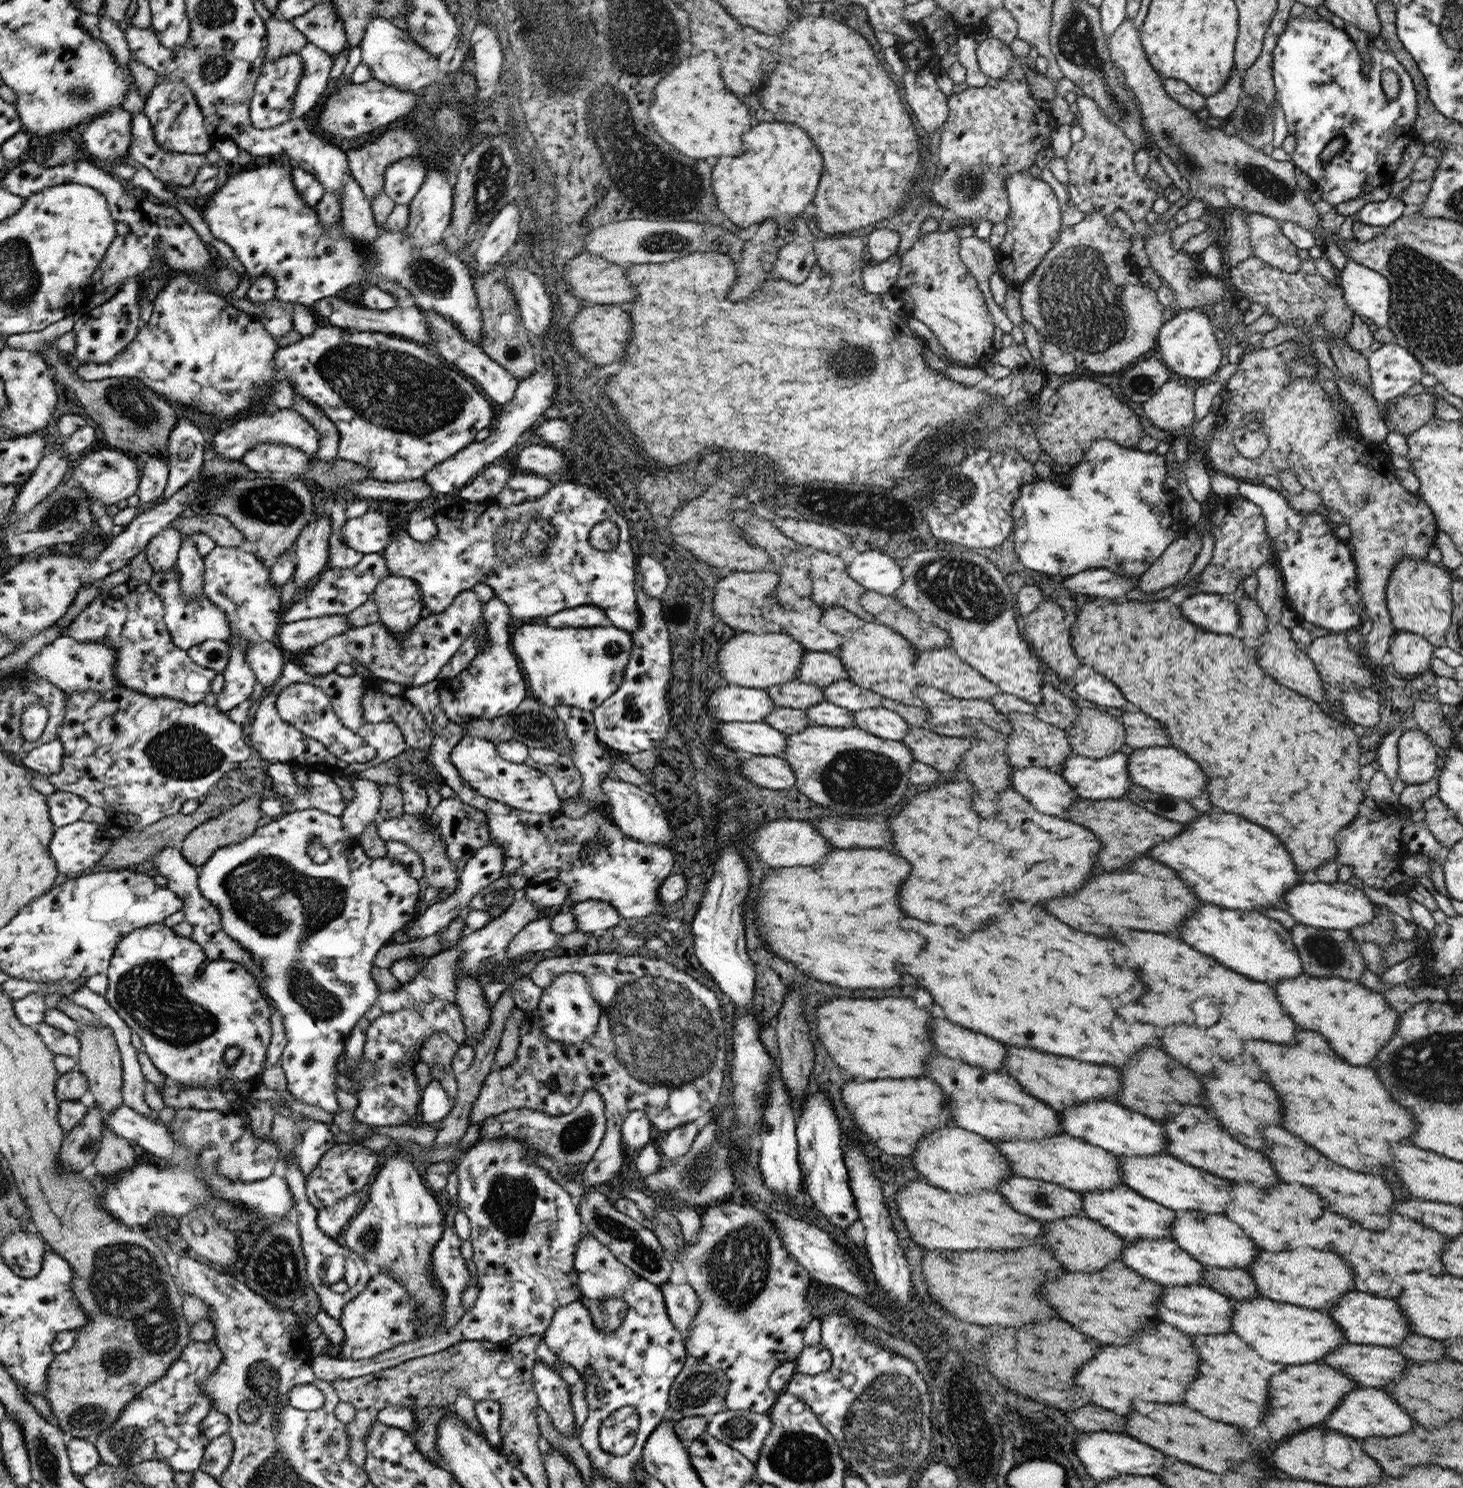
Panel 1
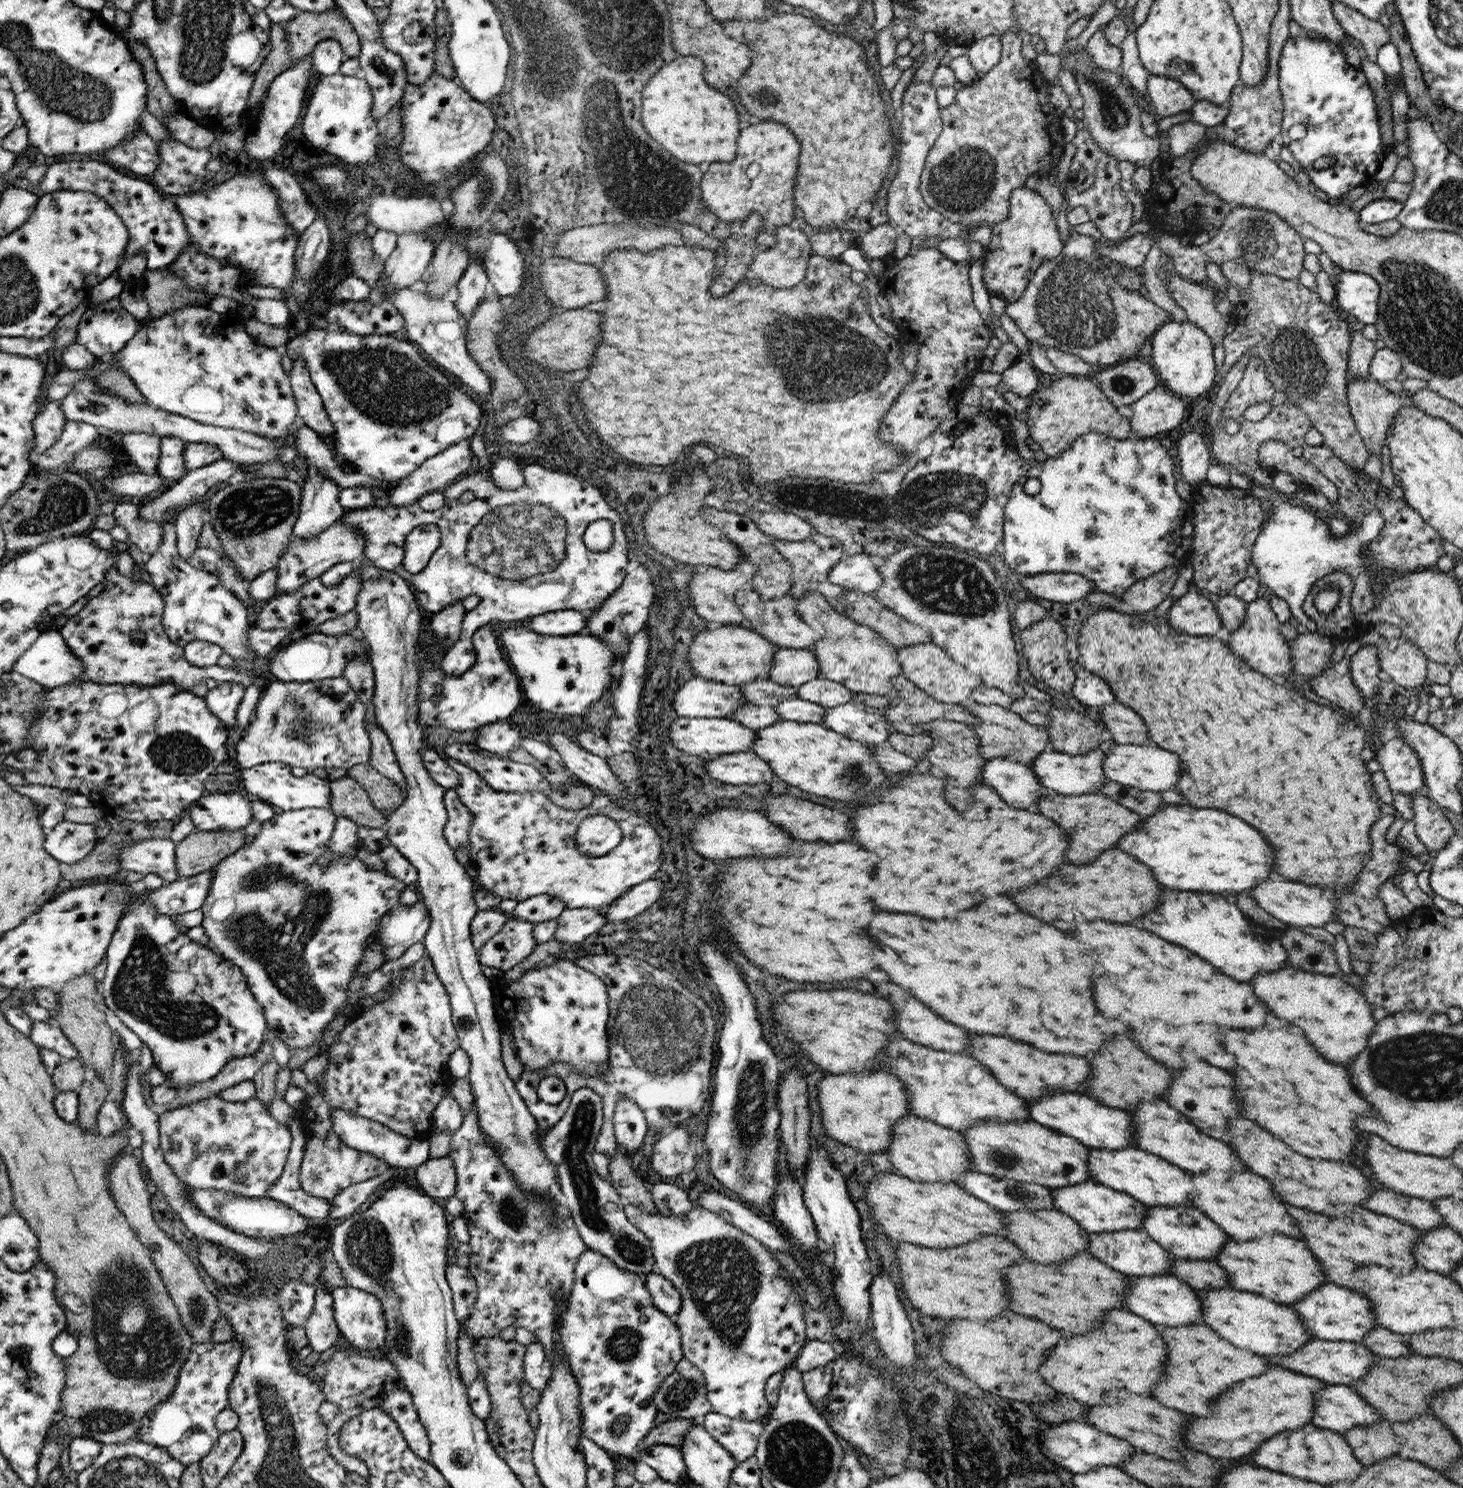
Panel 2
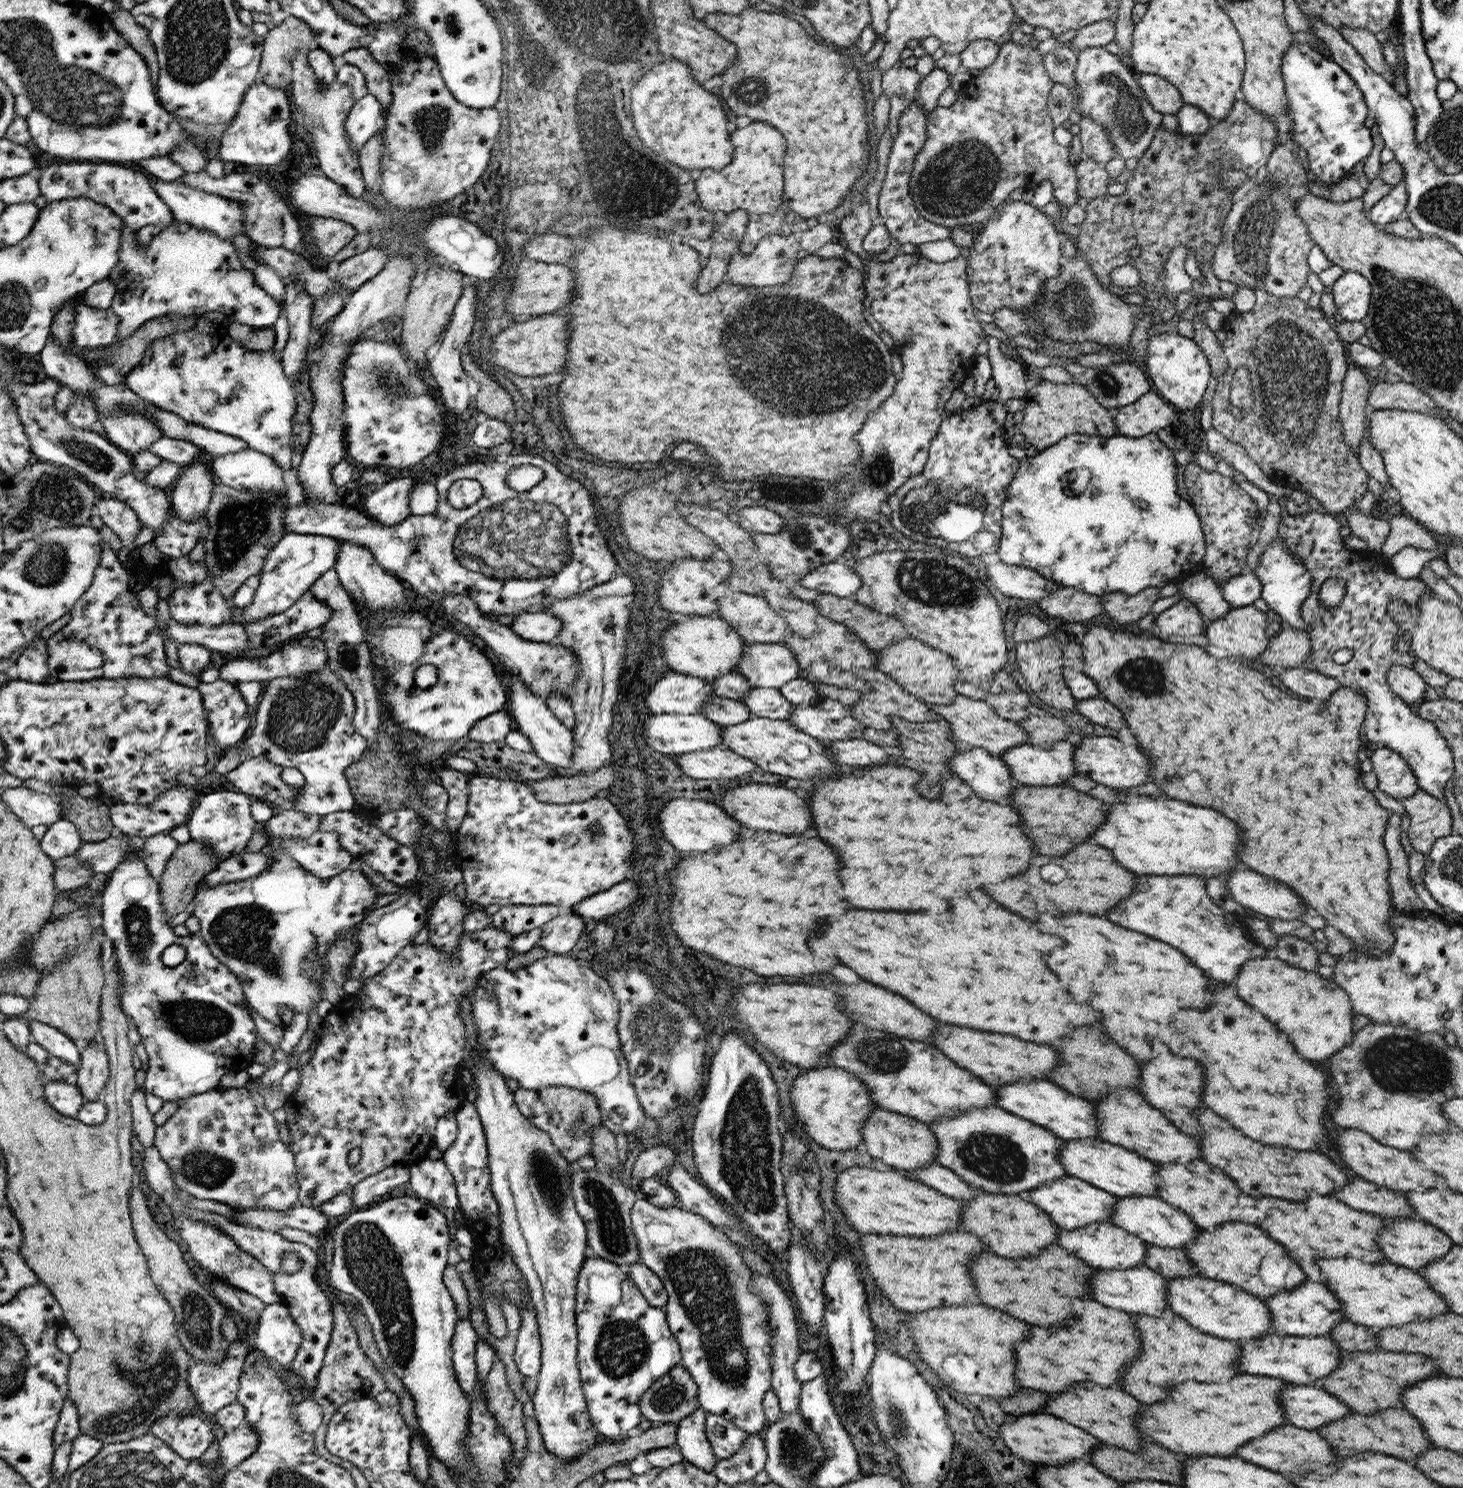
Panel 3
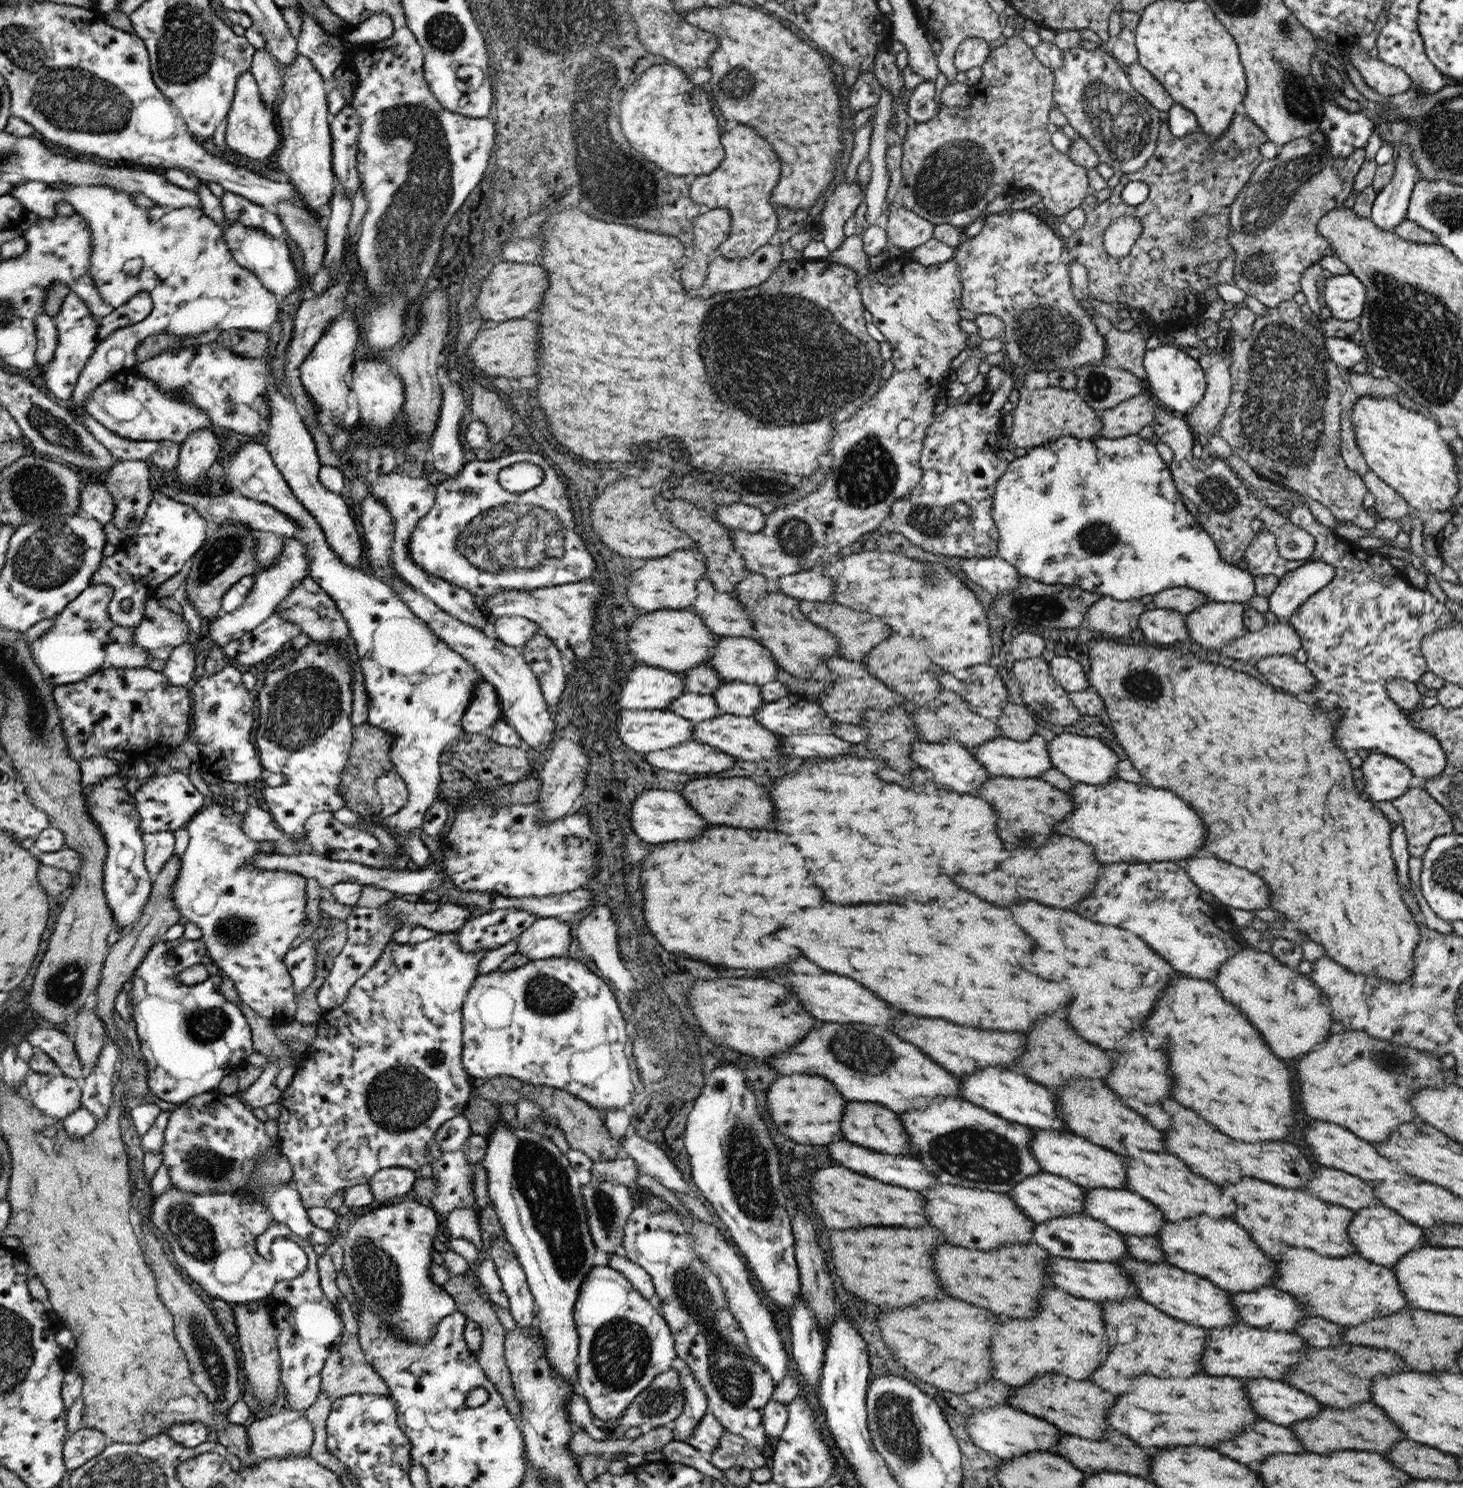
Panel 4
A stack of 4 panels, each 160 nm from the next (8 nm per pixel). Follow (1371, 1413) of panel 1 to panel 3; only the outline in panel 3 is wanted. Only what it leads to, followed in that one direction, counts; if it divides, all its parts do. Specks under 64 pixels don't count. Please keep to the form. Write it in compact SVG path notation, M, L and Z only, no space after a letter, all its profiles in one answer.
M1318 1385L1284 1386L1280 1400L1286 1410L1286 1424L1309 1431L1340 1420L1354 1412L1337 1396Z

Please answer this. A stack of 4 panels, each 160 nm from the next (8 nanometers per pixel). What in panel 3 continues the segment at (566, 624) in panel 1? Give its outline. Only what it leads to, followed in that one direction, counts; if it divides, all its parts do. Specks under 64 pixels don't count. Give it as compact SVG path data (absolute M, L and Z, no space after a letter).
M550 612L522 613L510 626L512 631L528 642L551 643L562 631L562 622Z

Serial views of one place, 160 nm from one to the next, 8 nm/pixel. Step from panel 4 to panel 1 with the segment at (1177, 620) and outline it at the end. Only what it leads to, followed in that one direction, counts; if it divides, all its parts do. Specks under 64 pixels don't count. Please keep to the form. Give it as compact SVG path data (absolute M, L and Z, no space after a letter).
M1196 593L1180 605L1180 612L1188 622L1204 628L1206 632L1230 635L1241 628L1240 614L1234 601L1225 601L1222 595Z

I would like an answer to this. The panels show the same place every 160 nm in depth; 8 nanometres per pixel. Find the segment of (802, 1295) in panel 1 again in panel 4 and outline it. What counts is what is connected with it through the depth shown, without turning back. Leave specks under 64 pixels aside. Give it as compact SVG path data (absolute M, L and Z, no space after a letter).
M637 1206L632 1210L623 1232L622 1253L646 1269L652 1277L656 1289L656 1296L660 1298L663 1316L670 1325L674 1334L675 1349L678 1357L683 1360L696 1380L699 1381L707 1395L707 1408L724 1424L732 1434L741 1436L749 1443L755 1444L763 1455L766 1444L766 1432L762 1424L763 1408L772 1399L776 1384L771 1373L756 1360L751 1352L745 1332L741 1329L736 1316L729 1309L725 1288L721 1285L718 1275L715 1275L709 1266L695 1255L693 1236L685 1222L672 1212L654 1212L648 1206Z

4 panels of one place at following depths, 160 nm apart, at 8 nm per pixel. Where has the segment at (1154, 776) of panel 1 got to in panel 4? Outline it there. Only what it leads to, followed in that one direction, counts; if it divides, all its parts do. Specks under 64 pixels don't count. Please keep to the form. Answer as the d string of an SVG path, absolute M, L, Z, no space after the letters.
M1063 733L1049 741L1047 749L1051 756L1053 767L1077 783L1106 784L1113 778L1118 777L1116 768L1118 768L1121 760L1118 753L1112 750L1102 739L1074 733Z

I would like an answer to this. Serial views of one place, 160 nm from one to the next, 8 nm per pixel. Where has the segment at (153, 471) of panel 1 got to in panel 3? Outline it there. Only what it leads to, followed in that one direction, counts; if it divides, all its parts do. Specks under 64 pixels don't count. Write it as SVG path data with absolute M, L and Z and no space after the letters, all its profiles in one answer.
M121 404L107 416L100 416L109 440L129 455L140 454L163 438L163 432L153 418L137 412L133 406Z

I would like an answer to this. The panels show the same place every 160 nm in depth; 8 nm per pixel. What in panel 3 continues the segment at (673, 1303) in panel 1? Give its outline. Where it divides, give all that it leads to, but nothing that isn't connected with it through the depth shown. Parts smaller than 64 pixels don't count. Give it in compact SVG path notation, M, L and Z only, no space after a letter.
M642 1262L630 1264L625 1269L630 1273L647 1300L656 1308L665 1310L665 1307L668 1306L668 1293L660 1277Z

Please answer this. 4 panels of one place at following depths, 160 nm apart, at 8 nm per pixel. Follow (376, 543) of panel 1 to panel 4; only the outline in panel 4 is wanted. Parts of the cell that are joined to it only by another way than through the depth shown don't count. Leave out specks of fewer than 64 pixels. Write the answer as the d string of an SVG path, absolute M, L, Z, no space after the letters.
M296 537L287 538L277 563L254 573L254 588L252 588L252 592L248 594L242 606L236 608L233 612L221 613L216 618L206 622L203 631L204 638L208 636L215 644L225 646L232 640L238 640L247 632L260 626L262 622L272 615L272 611L276 611L280 601L284 601L286 597L290 596L292 589L300 584L302 579L308 577L309 562L309 554L305 549L304 543L301 543Z

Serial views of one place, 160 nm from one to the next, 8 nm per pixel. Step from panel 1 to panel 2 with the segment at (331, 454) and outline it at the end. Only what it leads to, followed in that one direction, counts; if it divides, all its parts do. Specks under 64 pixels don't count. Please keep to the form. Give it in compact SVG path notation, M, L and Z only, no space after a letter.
M294 360L289 376L295 403L299 407L300 422L315 430L322 438L330 438L335 434L334 425L328 418L322 398L311 383L305 364L301 360Z

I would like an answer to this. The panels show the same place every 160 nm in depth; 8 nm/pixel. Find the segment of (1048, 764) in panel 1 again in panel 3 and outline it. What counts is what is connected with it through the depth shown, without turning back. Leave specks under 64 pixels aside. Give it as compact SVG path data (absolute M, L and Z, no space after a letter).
M958 696L950 704L928 704L928 706L935 713L938 713L940 718L951 724L950 734L952 734L952 739L955 740L959 752L968 752L973 748L980 747L987 750L991 755L998 755L1005 752L1009 747L1029 742L1028 734L1016 722L1010 722L1010 732L1006 734L1004 724L1000 724L1000 720L998 720L998 713L988 710L986 702L982 702L982 700L970 700L966 696Z

